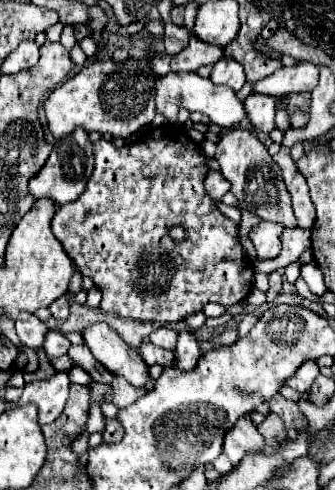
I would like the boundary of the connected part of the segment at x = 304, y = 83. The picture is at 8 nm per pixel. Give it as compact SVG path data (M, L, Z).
M302 61L298 67L282 67L274 75L258 81L254 91L280 97L286 93L312 91L318 85L318 67L314 63Z

